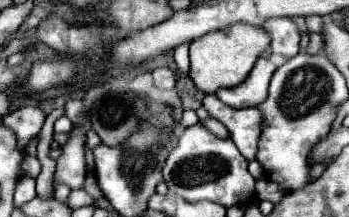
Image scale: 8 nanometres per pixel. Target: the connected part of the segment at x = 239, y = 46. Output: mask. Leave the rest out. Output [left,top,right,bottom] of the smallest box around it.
[189,22,271,94]

